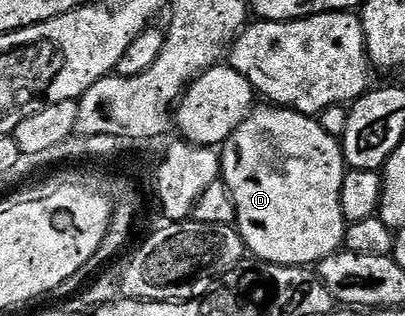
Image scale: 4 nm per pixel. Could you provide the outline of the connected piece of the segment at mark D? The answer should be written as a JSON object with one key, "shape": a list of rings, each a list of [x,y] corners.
{"shape":[[[278,105],[256,106],[247,114],[245,121],[241,121],[241,125],[237,125],[235,132],[230,135],[227,142],[222,144],[221,147],[221,182],[229,189],[229,193],[233,199],[233,205],[235,206],[234,226],[243,239],[244,248],[250,254],[252,251],[255,254],[252,256],[256,260],[265,263],[276,263],[277,265],[285,265],[286,267],[316,265],[323,258],[329,257],[344,246],[345,236],[349,226],[341,213],[341,185],[343,184],[344,174],[345,164],[343,162],[343,148],[340,140],[329,137],[329,133],[325,133],[325,129],[321,129],[318,118],[302,115],[300,111],[293,111]]]}

